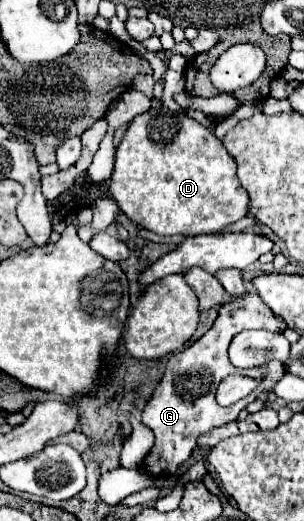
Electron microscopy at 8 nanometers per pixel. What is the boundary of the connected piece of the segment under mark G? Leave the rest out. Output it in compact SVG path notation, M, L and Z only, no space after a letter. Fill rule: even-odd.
M250 292L250 294L238 296L236 300L222 304L214 326L200 340L196 340L192 346L188 346L180 354L174 354L168 360L166 370L162 374L162 380L160 380L158 388L154 390L152 398L148 400L148 404L142 412L142 424L146 424L156 436L156 444L144 460L144 468L148 472L152 472L154 476L172 474L180 464L184 464L190 458L190 454L198 446L198 438L202 434L206 434L212 428L218 428L226 422L236 420L240 410L244 410L250 402L254 402L258 398L258 394L272 390L276 386L276 382L286 374L284 364L280 364L278 360L250 368L250 370L244 370L244 372L234 368L228 360L226 350L228 350L230 340L242 330L284 332L286 324L284 324L284 320L280 320L280 316L276 316L260 300L260 296L256 292ZM228 374L244 374L244 376L258 378L258 380L262 378L262 374L266 374L266 378L264 378L264 382L258 382L258 386L250 392L248 398L244 398L244 400L240 400L228 408L222 408L216 402L216 390L218 390L218 384L222 382L222 378L226 378Z

